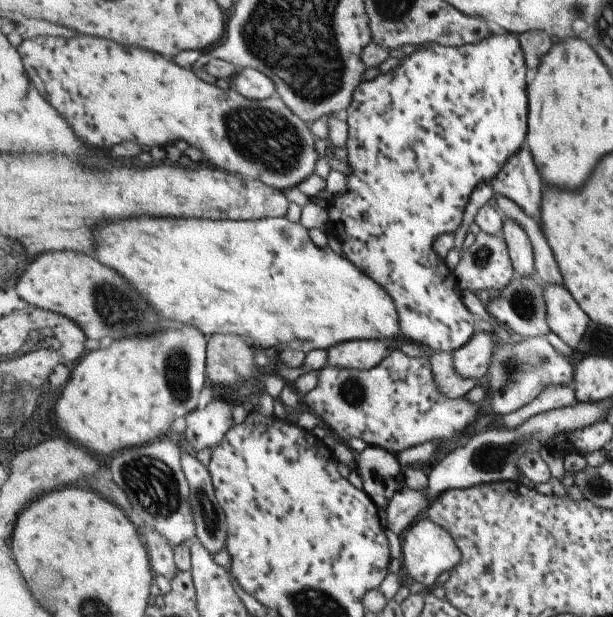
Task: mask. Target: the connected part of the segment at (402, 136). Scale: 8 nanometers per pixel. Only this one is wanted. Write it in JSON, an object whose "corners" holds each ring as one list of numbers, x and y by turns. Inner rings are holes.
{"corners":[[512,32,492,34,490,38,478,42,478,44,461,47,426,43,422,45,422,48,418,48,401,60,394,70,386,74,380,73,375,79,362,81,354,92,350,108,344,114,350,132,350,140,347,144,348,155,345,161,350,172,346,174,348,192,344,196,336,196,328,203,330,225,334,230,333,235,341,243,345,256,354,261,354,264,357,264,358,268,364,270,368,276,373,276,374,280,390,293,398,309,398,316,400,316,400,334,413,340,416,344,426,345,434,352,458,352,460,348,466,346,477,333,477,319,463,300,457,276,453,270,446,266,444,259,436,254,432,244,438,236,458,230,458,226,462,224,462,216,466,212,466,206,470,202,470,196,472,196,476,186,480,182,492,183,492,178,496,178,496,174,500,175,505,164,524,146,526,132,528,132,529,82,531,77,532,74,526,62,525,49,522,48,521,41,513,36]]}

